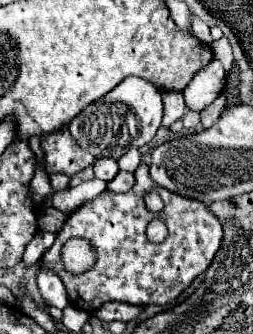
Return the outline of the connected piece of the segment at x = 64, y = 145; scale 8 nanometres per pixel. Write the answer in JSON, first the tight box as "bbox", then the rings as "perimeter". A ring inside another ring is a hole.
{"bbox":[41,125,95,177],"perimeter":[[[65,125],[53,133],[41,135],[41,149],[45,153],[45,167],[47,167],[49,175],[65,173],[71,177],[95,161],[91,153],[83,151],[71,139],[71,135],[67,135]]]}

